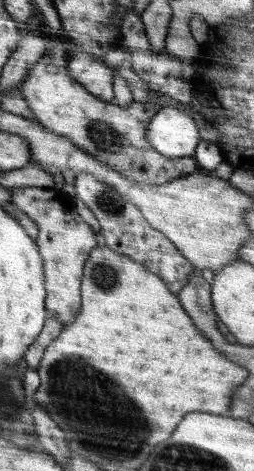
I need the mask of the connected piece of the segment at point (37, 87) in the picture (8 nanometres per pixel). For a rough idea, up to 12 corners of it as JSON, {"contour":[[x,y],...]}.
{"contour":[[44,54],[20,89],[37,123],[135,183],[200,170],[148,141],[149,101],[94,97]]}

